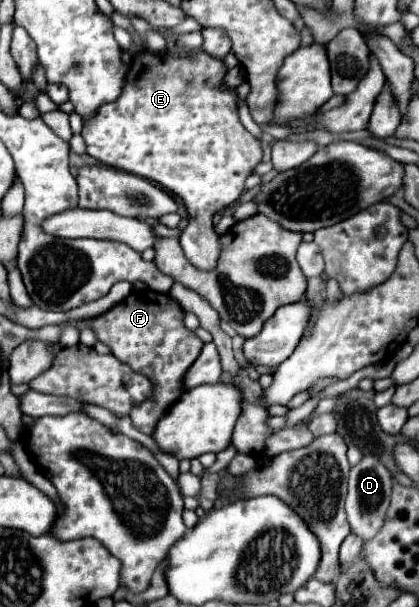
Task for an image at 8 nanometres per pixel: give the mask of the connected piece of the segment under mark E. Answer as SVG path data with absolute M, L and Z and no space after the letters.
M175 46L173 52L167 54L139 52L133 56L121 96L111 104L103 104L97 110L97 116L83 128L89 156L115 170L125 170L145 180L153 180L183 202L183 206L187 208L189 224L181 232L181 248L187 260L191 260L191 264L201 270L215 268L221 252L219 236L213 230L211 222L213 214L227 208L241 196L247 176L263 156L261 144L243 128L239 120L237 94L235 88L229 88L223 82L225 74L225 62L201 48L185 52L183 48Z

